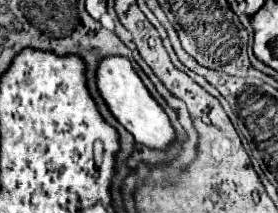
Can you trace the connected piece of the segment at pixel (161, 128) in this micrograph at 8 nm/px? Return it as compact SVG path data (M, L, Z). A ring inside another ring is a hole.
M106 57L98 63L96 69L96 87L104 99L104 103L108 105L110 113L118 119L118 123L134 135L134 139L146 147L152 149L164 149L174 141L174 129L170 125L168 115L164 113L164 109L152 99L152 95L148 93L148 89L144 87L144 83L140 81L140 77L136 75L136 71L132 69L130 61L126 57Z

